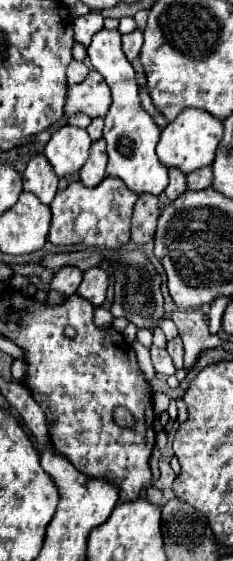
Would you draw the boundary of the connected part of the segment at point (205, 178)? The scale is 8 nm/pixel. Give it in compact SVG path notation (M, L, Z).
M212 166L200 168L196 172L188 174L188 188L190 190L204 190L212 186Z

